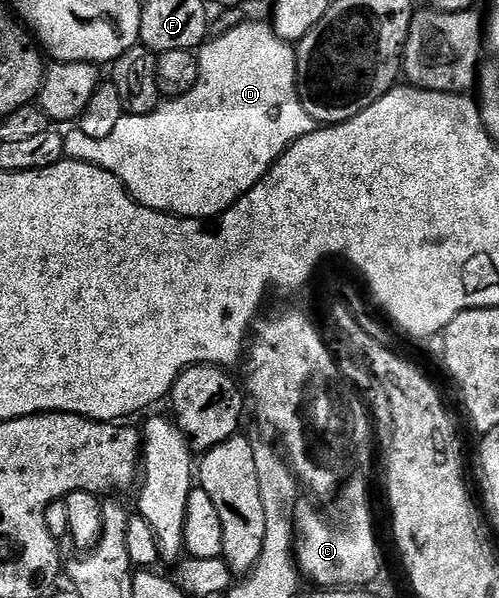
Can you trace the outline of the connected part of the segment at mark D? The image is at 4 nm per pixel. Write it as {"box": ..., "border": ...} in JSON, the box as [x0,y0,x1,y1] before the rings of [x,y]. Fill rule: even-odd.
{"box":[63,22,316,219],"border":[[[266,22],[239,23],[236,27],[229,28],[224,35],[217,36],[216,39],[215,36],[208,38],[207,42],[198,48],[199,76],[197,77],[197,85],[193,85],[193,89],[189,89],[189,93],[176,99],[160,102],[159,106],[150,111],[148,115],[124,113],[121,121],[117,121],[117,126],[113,128],[113,133],[109,133],[109,137],[101,137],[100,139],[85,137],[85,133],[81,133],[77,129],[71,129],[71,132],[68,130],[63,137],[65,156],[73,161],[88,163],[113,173],[113,177],[117,177],[117,181],[121,181],[124,189],[136,201],[149,209],[163,211],[167,215],[178,215],[180,219],[213,219],[215,216],[225,213],[245,193],[249,193],[249,189],[253,189],[253,185],[257,185],[257,181],[261,181],[261,177],[265,177],[265,173],[269,173],[271,166],[287,152],[287,148],[292,147],[309,132],[316,130],[315,119],[309,117],[309,113],[305,113],[305,105],[301,105],[299,100],[299,90],[295,84],[295,53],[296,48],[281,37],[277,37],[277,33]]]}

